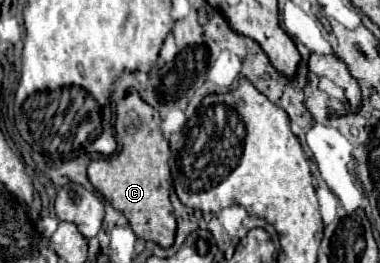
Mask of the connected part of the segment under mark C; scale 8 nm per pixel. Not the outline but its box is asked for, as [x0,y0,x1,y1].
[88,91,176,247]

